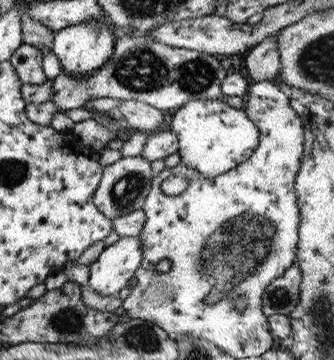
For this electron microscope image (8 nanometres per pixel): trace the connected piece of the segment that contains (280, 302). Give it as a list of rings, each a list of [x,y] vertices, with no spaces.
[[[298,264],[289,267],[280,277],[265,287],[262,301],[264,315],[289,315],[299,304],[303,273]]]

